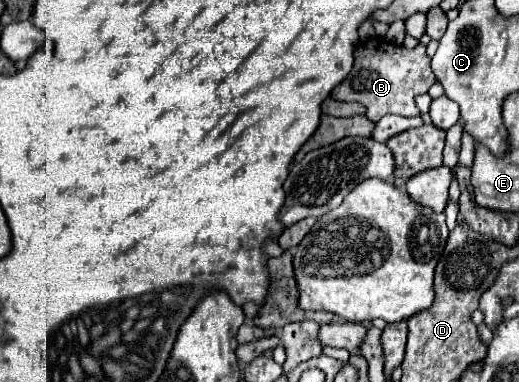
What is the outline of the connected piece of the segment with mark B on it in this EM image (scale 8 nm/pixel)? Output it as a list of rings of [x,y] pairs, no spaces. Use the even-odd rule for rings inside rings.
[[[380,36],[368,38],[358,44],[354,52],[354,68],[346,76],[346,80],[332,90],[332,98],[342,102],[362,102],[368,112],[366,116],[372,122],[378,122],[386,114],[402,114],[402,116],[418,116],[418,108],[414,98],[426,94],[428,88],[436,82],[436,76],[430,68],[430,56],[426,54],[426,46],[420,42],[416,48],[396,46],[386,42]]]

